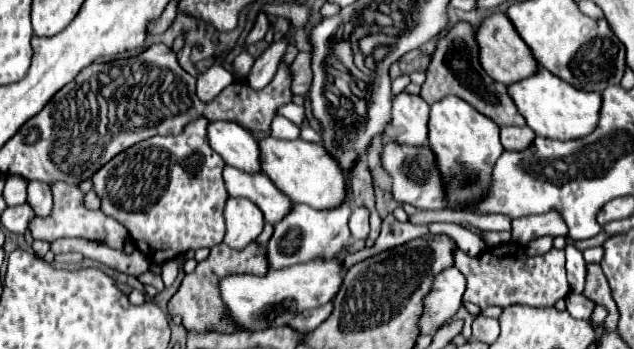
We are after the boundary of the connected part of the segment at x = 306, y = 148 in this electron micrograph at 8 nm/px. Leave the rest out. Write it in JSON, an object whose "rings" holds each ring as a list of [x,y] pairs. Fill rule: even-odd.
{"rings":[[[271,136],[261,140],[263,172],[283,190],[295,204],[307,204],[315,210],[333,210],[347,200],[347,178],[339,162],[325,150],[323,144],[297,140],[275,140]]]}

